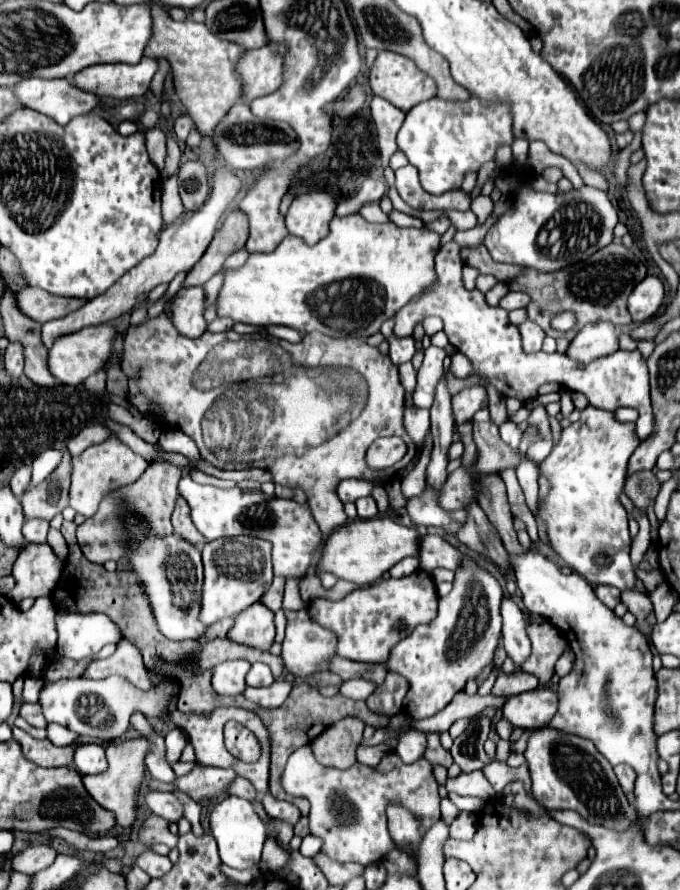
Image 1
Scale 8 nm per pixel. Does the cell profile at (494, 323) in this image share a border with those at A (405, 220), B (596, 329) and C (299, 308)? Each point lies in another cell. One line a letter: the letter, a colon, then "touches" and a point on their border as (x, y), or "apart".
A: apart
B: touches (590, 360)
C: touches (425, 289)

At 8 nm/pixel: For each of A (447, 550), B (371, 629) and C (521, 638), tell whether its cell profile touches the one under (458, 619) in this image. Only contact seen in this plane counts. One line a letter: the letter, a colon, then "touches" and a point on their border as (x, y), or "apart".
A: touches (462, 563)
B: touches (411, 632)
C: touches (501, 617)

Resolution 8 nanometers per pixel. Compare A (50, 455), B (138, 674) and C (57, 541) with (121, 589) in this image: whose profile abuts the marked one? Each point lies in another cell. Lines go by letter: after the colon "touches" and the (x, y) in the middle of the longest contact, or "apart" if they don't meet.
A: apart
B: touches (139, 650)
C: touches (66, 543)

